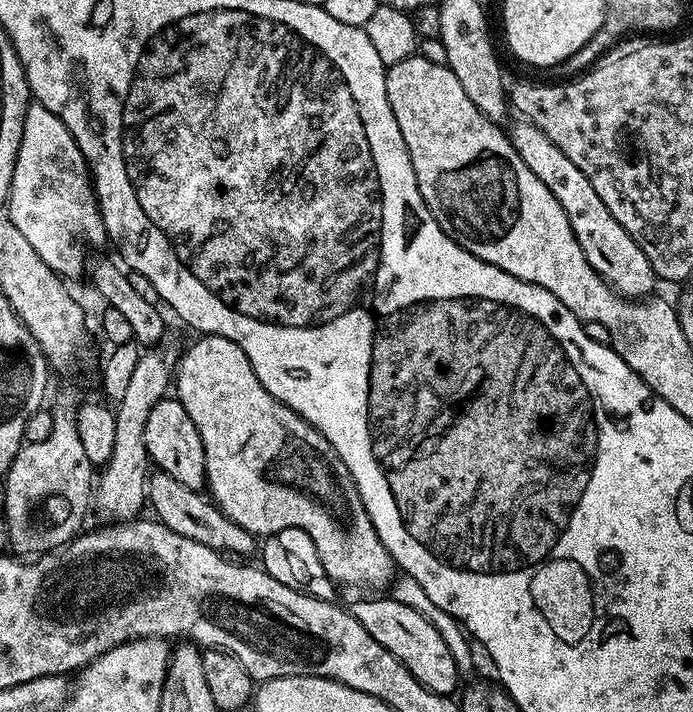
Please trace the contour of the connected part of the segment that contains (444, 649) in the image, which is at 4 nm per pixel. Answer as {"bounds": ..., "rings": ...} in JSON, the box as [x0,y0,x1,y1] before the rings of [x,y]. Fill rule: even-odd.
{"bounds":[350,598,461,696],"rings":[[[391,598],[385,600],[356,600],[350,604],[352,617],[362,626],[366,626],[366,634],[378,642],[378,646],[386,646],[422,686],[443,696],[452,696],[455,693],[456,683],[460,680],[461,669],[457,667],[449,646],[442,640],[438,630],[410,606],[404,606]]]}

